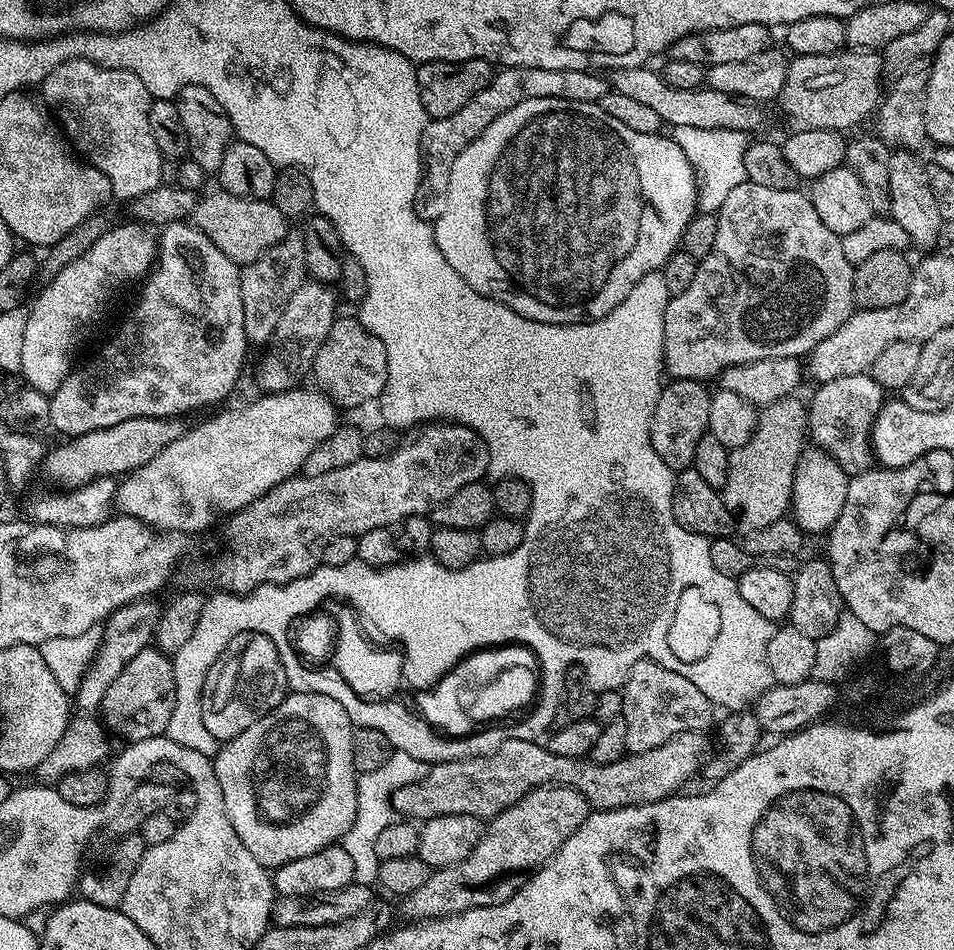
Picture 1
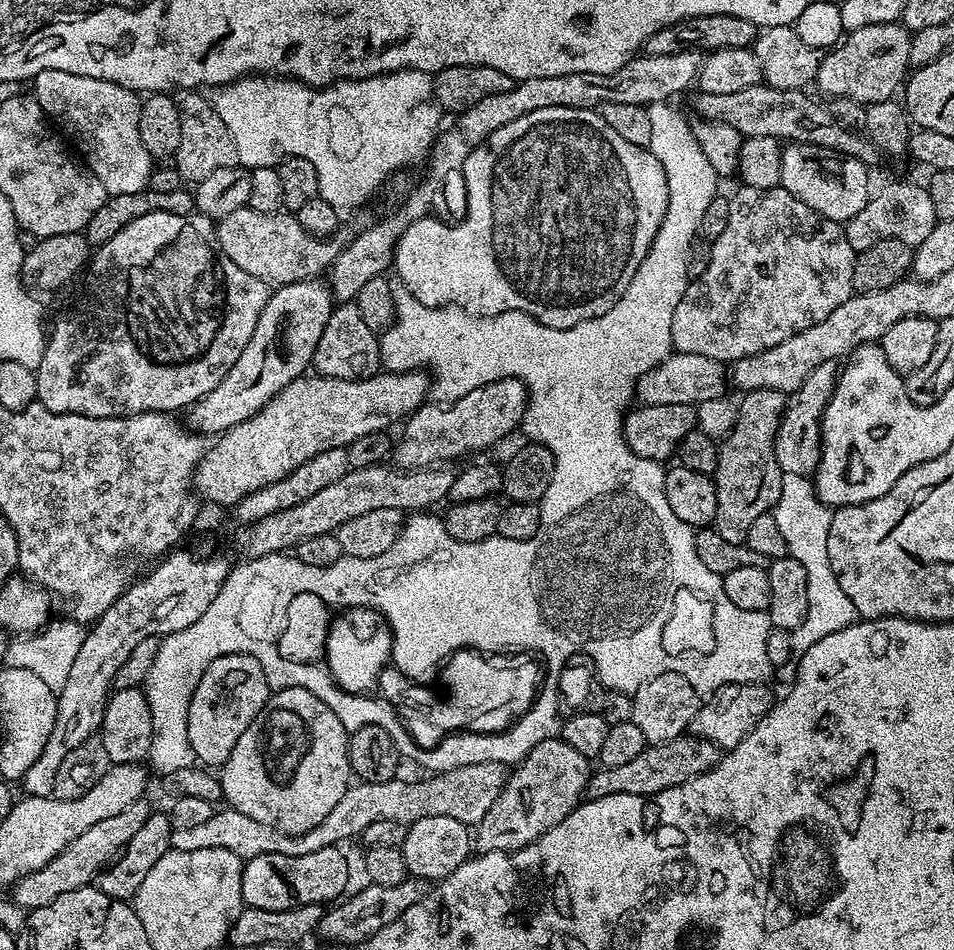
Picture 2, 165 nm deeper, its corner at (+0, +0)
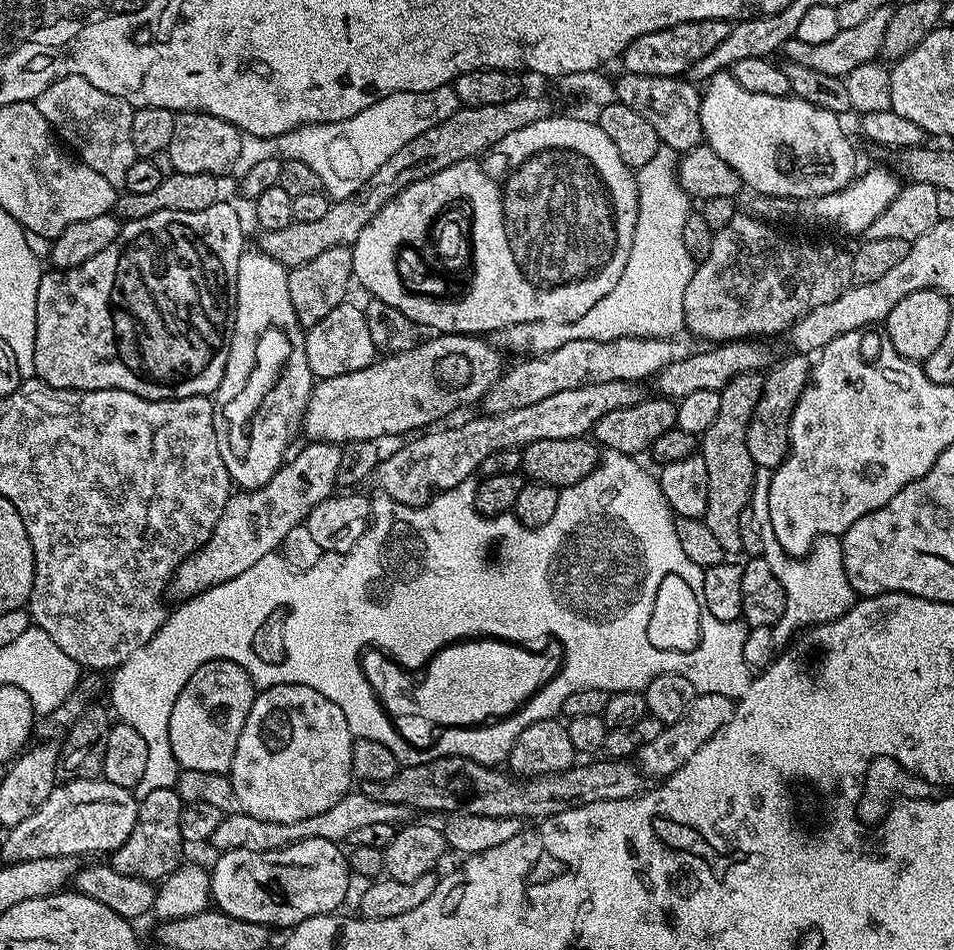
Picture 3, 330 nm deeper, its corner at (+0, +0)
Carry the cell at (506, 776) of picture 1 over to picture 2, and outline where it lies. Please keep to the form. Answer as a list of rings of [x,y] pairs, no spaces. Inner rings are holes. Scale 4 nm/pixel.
[[[474,762],[470,766],[458,766],[449,772],[438,772],[427,778],[429,780],[397,778],[390,782],[373,784],[353,783],[346,790],[346,794],[342,794],[338,806],[334,806],[334,810],[330,810],[330,814],[322,818],[322,822],[314,826],[314,830],[306,830],[306,834],[297,836],[279,832],[270,826],[262,826],[262,822],[246,818],[246,814],[242,814],[238,809],[224,806],[221,812],[220,809],[213,811],[211,818],[204,824],[173,828],[171,851],[222,848],[238,854],[241,860],[245,861],[258,858],[258,854],[314,854],[314,850],[339,845],[339,840],[348,840],[351,836],[359,837],[366,830],[366,826],[370,826],[370,822],[383,822],[386,818],[409,825],[418,818],[445,816],[458,818],[458,822],[475,826],[482,818],[486,818],[486,810],[494,806],[494,798],[498,798],[504,788],[506,768],[498,762]]]

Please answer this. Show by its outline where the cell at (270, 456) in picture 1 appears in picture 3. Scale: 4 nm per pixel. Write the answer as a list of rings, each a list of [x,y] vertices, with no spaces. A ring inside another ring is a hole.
[[[436,334],[431,338],[433,340],[421,339],[420,344],[414,346],[414,350],[406,350],[406,354],[377,359],[375,364],[366,366],[366,370],[354,370],[354,374],[338,374],[338,378],[316,380],[302,417],[302,432],[308,435],[307,439],[341,445],[355,440],[379,441],[380,436],[400,436],[403,432],[412,434],[417,430],[431,429],[447,421],[444,419],[455,408],[472,404],[475,400],[476,403],[481,401],[490,386],[494,386],[494,382],[498,382],[506,370],[499,350],[487,344],[483,335]]]

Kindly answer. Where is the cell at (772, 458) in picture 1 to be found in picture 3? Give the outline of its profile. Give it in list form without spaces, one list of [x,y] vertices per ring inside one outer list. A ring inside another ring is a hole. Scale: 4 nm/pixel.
[[[761,373],[738,374],[738,378],[720,389],[718,418],[714,418],[710,430],[706,430],[698,440],[698,455],[706,462],[706,471],[710,477],[710,499],[706,502],[706,514],[702,519],[726,554],[742,551],[744,544],[746,548],[746,536],[744,540],[740,519],[743,518],[744,512],[746,516],[746,509],[751,505],[752,497],[758,488],[758,469],[754,458],[750,458],[746,432],[756,403],[762,398],[763,389],[764,376]]]

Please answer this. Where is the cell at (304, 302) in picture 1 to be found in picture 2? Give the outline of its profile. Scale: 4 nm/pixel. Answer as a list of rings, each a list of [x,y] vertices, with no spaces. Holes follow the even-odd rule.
[[[679,52],[678,54],[654,54],[645,56],[637,54],[629,64],[614,70],[614,74],[558,74],[557,76],[547,76],[546,78],[526,78],[517,80],[514,90],[506,90],[502,94],[490,94],[490,98],[482,98],[482,102],[474,102],[465,112],[459,113],[458,118],[452,125],[445,127],[443,131],[433,140],[430,151],[427,153],[428,169],[424,172],[424,181],[409,194],[404,205],[397,210],[393,216],[388,216],[385,220],[380,220],[377,224],[369,226],[365,232],[360,232],[355,237],[349,239],[348,244],[334,258],[334,262],[326,273],[326,283],[332,290],[333,301],[352,302],[355,301],[358,290],[370,278],[385,275],[389,271],[396,254],[396,243],[402,238],[402,234],[416,220],[443,220],[446,224],[458,224],[468,215],[468,191],[466,190],[466,178],[464,177],[464,163],[478,145],[483,144],[494,130],[502,130],[502,126],[507,126],[509,122],[515,122],[522,118],[522,114],[534,114],[534,110],[550,110],[550,106],[562,106],[563,108],[573,108],[582,110],[599,109],[602,104],[610,102],[630,102],[630,106],[647,106],[654,102],[668,102],[679,92],[684,92],[688,87],[696,84],[696,76],[700,72],[700,67],[704,61],[703,52]]]

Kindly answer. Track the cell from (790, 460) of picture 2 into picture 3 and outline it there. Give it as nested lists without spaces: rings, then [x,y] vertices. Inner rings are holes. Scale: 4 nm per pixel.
[[[791,354],[784,361],[773,363],[764,376],[762,398],[756,403],[750,426],[746,432],[746,444],[750,446],[750,458],[754,458],[757,469],[775,470],[788,457],[790,418],[794,406],[804,392],[814,367],[813,361],[804,354]]]

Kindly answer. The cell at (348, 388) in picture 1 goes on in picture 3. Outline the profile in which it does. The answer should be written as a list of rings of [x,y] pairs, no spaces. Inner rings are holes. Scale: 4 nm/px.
[[[345,302],[334,306],[322,322],[304,332],[304,349],[306,362],[310,362],[310,370],[316,380],[338,378],[338,374],[354,374],[354,370],[366,370],[366,366],[375,364],[378,353],[370,338],[370,330],[366,326],[366,314],[358,303]]]

